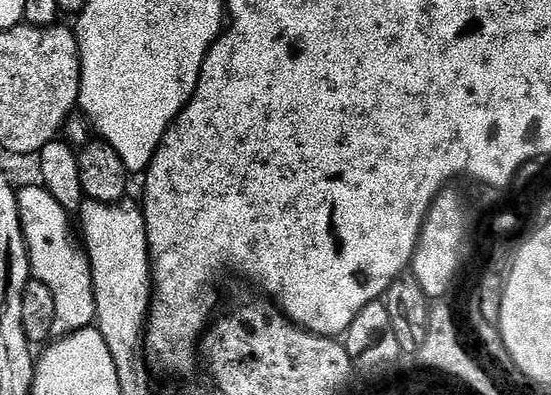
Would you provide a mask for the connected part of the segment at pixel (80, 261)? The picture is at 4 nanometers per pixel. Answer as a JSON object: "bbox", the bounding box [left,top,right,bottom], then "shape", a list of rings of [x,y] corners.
{"bbox":[19,190,98,337],"shape":[[[44,190],[21,192],[19,207],[25,234],[25,246],[29,250],[29,266],[32,279],[43,282],[55,298],[54,333],[66,337],[70,333],[88,328],[98,319],[95,304],[95,290],[92,288],[92,268],[86,253],[73,245],[69,237],[70,213],[59,206]]]}

